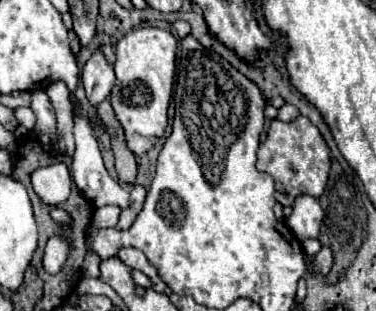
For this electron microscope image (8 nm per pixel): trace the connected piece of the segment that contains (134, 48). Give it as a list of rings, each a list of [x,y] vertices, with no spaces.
[[[137,28],[125,34],[115,46],[117,82],[111,90],[111,104],[125,130],[125,140],[135,156],[147,152],[167,128],[167,108],[175,83],[177,40],[169,30]]]

